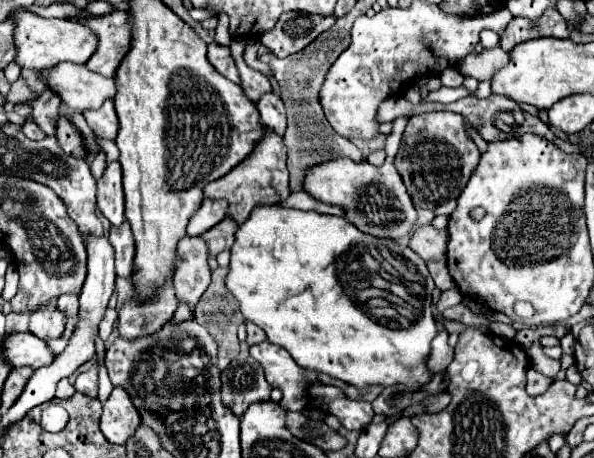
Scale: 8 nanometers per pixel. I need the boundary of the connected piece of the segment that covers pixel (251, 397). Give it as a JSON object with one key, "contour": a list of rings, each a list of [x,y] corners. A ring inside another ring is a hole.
{"contour":[[[249,359],[243,365],[231,365],[223,371],[223,403],[237,415],[243,417],[247,407],[259,399],[269,399],[271,385],[265,381],[259,363]]]}

